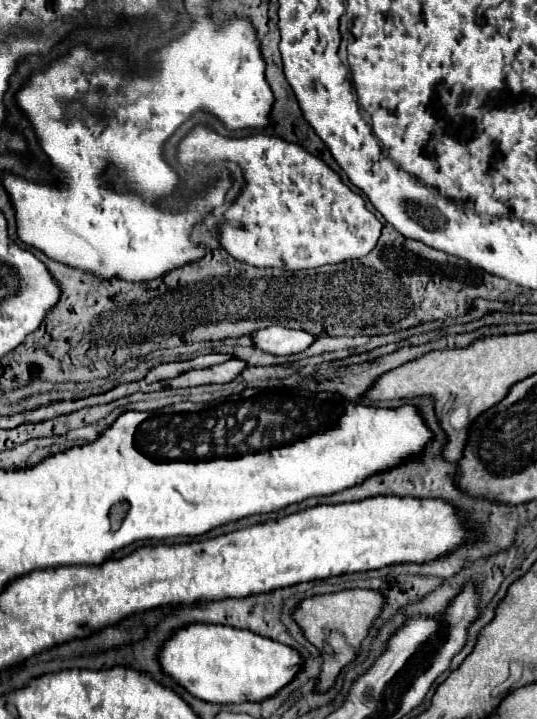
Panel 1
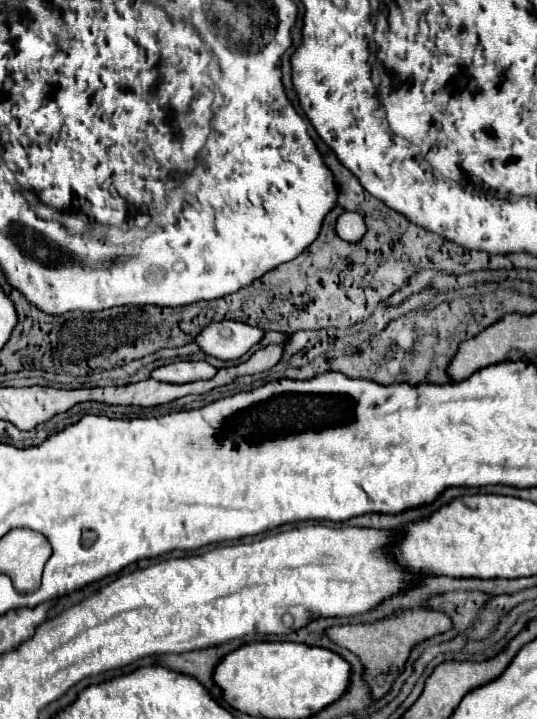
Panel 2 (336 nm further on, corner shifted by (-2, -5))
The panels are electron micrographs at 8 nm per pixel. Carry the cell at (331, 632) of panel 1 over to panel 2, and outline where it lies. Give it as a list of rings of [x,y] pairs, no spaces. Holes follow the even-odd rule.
[[[401,609],[389,617],[383,617],[373,623],[359,625],[337,625],[327,629],[327,637],[339,647],[355,653],[363,665],[363,681],[371,689],[373,699],[381,699],[393,685],[395,677],[403,671],[405,661],[411,653],[411,647],[423,639],[439,635],[451,629],[451,619],[441,611],[433,609]]]

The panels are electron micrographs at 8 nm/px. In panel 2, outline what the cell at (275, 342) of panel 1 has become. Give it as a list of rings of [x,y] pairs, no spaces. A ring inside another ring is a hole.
[[[219,321],[203,329],[203,333],[199,333],[195,341],[207,355],[233,361],[243,357],[263,337],[265,337],[263,329],[255,329],[241,321]]]

